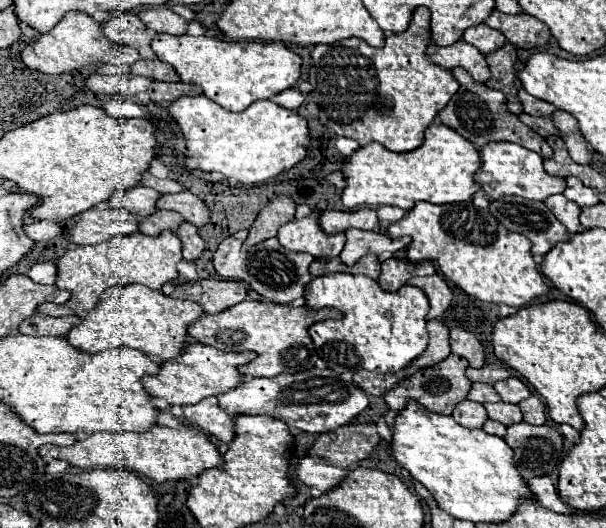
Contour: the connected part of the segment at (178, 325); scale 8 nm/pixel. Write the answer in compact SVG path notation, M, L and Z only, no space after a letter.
M141 284L115 286L101 294L99 304L65 338L73 348L87 354L129 346L141 350L153 362L165 362L179 356L187 342L187 326L201 316L203 308L191 300L173 300Z

